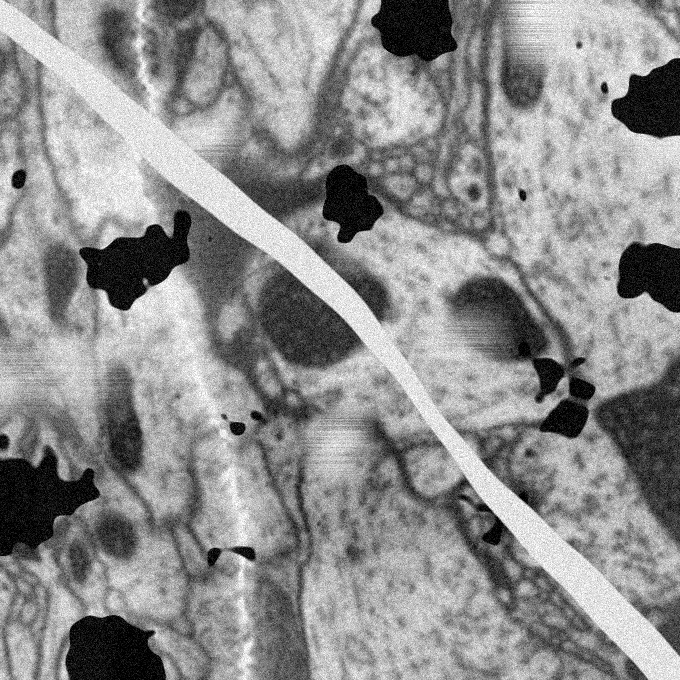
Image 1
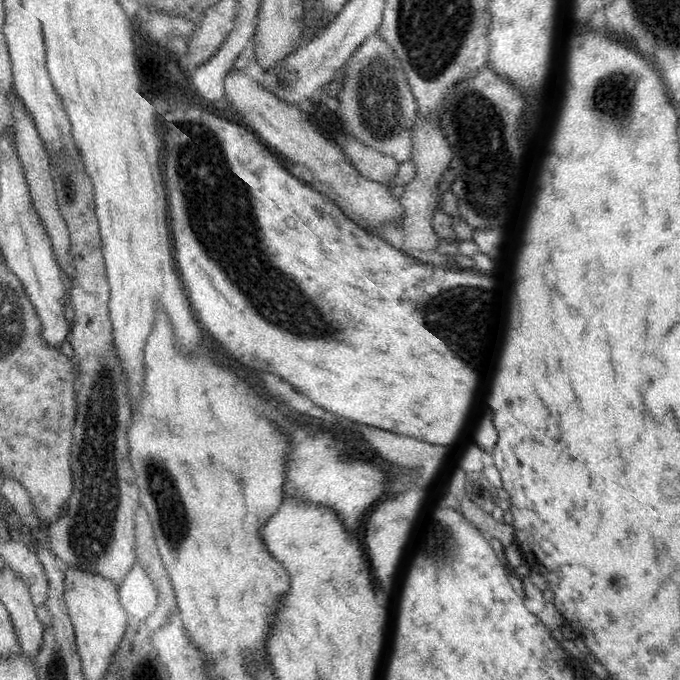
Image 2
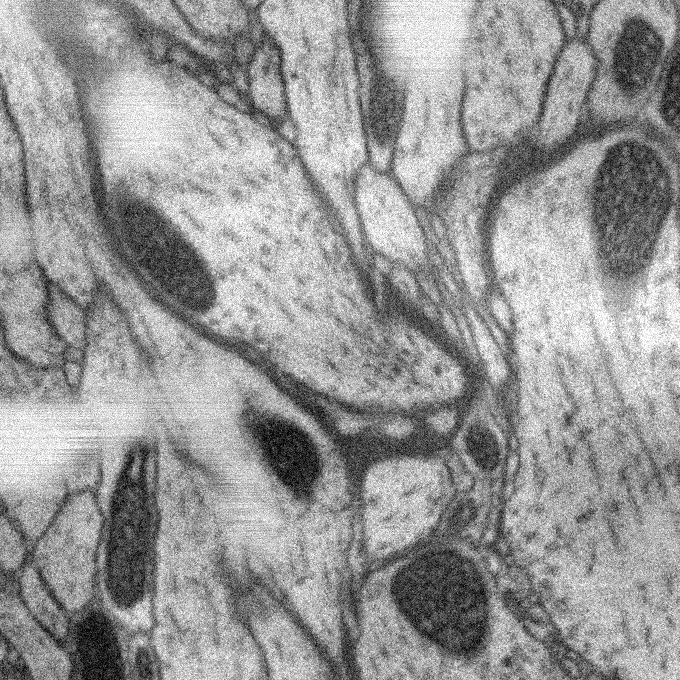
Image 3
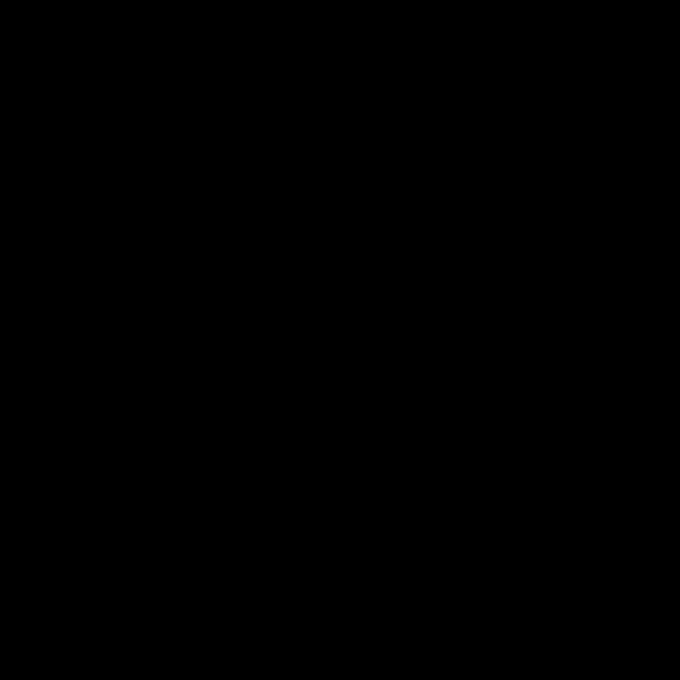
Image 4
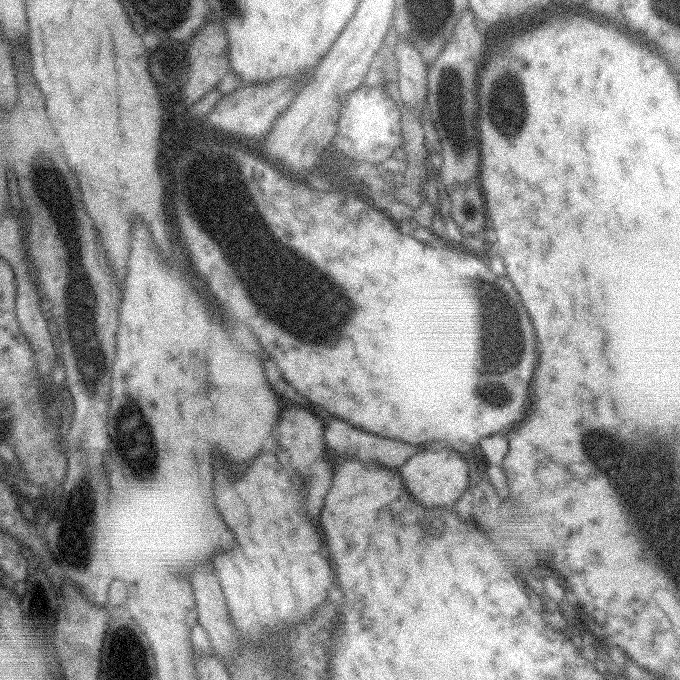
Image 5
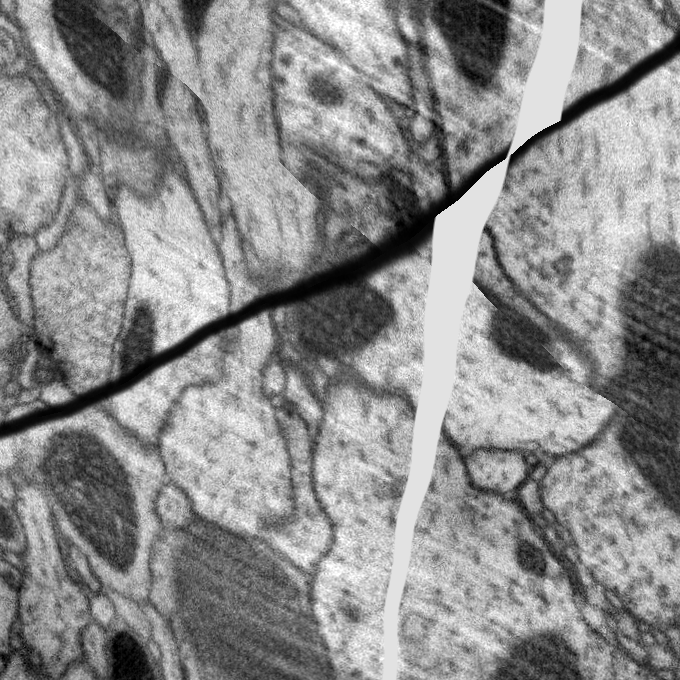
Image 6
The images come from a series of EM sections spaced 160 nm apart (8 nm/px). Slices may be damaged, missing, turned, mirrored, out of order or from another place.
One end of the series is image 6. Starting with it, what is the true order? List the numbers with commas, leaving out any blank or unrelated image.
6, 1, 5, 2, 3

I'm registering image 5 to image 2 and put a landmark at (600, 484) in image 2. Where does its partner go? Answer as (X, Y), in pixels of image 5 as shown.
(613, 475)

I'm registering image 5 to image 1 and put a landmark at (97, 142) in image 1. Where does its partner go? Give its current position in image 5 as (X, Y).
(99, 116)

